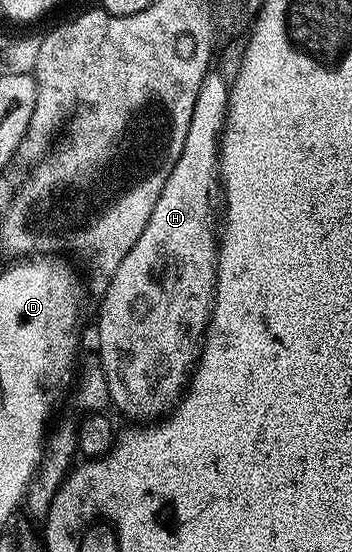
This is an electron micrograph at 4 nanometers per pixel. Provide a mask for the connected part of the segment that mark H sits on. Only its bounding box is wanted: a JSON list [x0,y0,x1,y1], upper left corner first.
[97,71,229,423]

